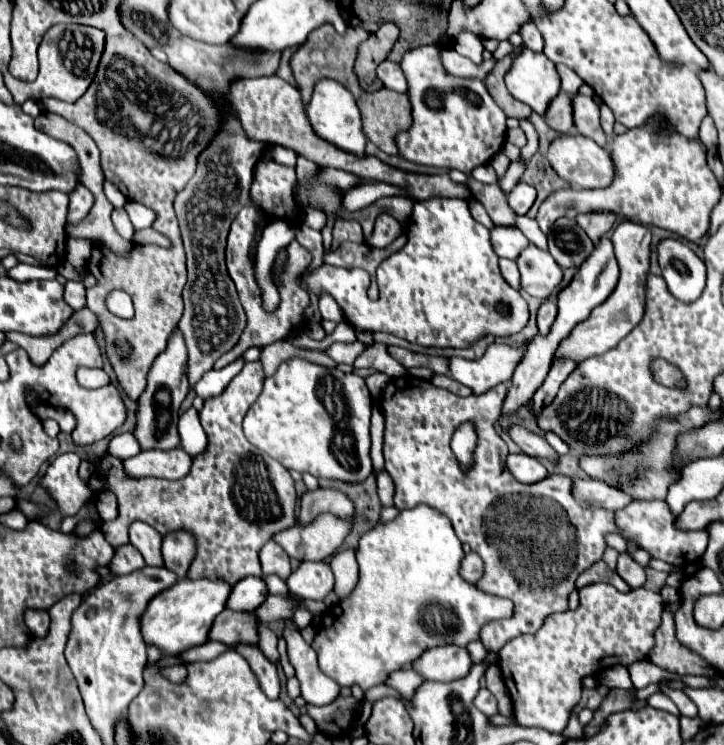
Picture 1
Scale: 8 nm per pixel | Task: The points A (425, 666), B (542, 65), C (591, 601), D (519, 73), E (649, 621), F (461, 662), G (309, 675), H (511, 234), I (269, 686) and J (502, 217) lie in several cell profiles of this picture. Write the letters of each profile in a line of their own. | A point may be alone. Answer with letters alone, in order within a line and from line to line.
A F
B D
C E
G
H
I
J

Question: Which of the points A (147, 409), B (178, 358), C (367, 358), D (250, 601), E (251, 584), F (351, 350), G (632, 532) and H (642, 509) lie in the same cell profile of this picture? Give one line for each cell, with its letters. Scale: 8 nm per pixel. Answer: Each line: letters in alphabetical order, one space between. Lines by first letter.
A B
C
D E
F
G H

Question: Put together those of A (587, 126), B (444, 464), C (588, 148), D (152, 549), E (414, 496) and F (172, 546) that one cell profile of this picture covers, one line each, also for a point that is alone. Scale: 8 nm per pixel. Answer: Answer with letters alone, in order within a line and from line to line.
A
B E
C
D
F

